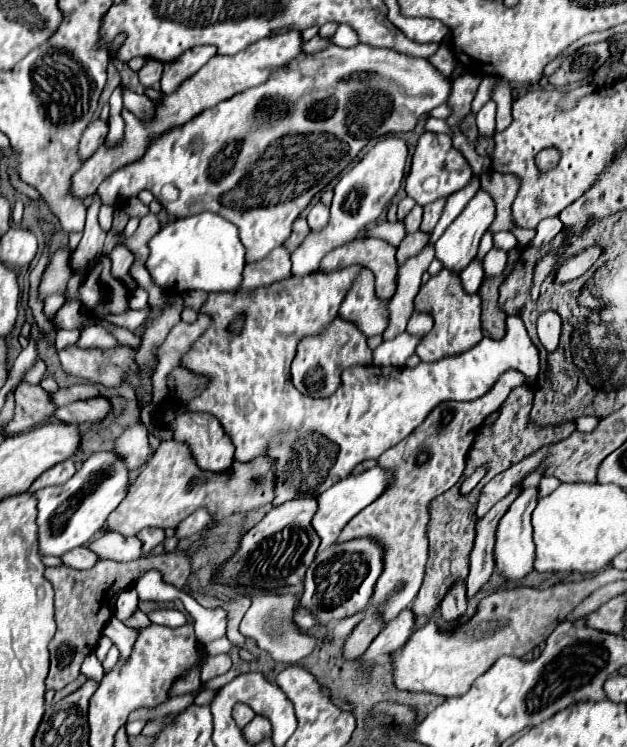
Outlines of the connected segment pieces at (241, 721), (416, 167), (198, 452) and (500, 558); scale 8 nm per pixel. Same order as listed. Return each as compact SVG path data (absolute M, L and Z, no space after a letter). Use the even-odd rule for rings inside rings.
M235 704L235 708L233 708L233 718L235 718L235 722L237 722L239 728L247 726L247 724L253 720L253 716L255 716L255 712L251 712L249 706L245 706L245 704Z
M425 132L419 138L419 144L415 148L415 154L413 154L411 170L409 170L409 176L405 180L405 192L419 206L427 206L429 202L435 202L439 198L447 198L453 192L465 188L471 180L473 180L473 170L471 170L469 162L463 158L463 154L453 148L451 138L447 134ZM425 182L431 182L431 184L425 186Z
M179 414L171 422L173 438L185 442L205 472L229 472L233 464L233 446L217 418L211 414Z
M537 488L523 490L499 522L497 544L495 544L495 566L507 580L521 580L533 570L535 546L533 546L533 530L531 530L531 512L535 510L537 494L539 494Z

